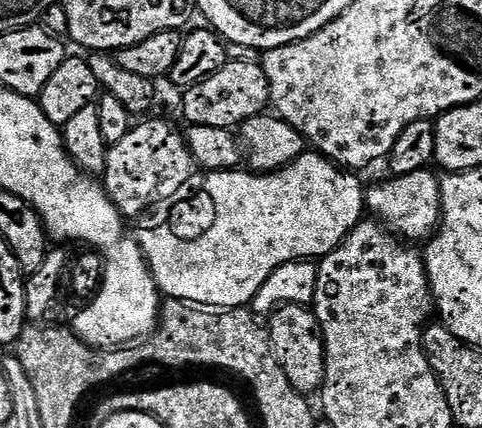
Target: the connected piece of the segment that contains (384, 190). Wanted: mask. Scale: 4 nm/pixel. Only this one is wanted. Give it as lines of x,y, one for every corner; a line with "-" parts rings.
424,169
408,175
396,175
388,178
388,183
368,186
365,191
365,207
388,232
394,233
400,240
426,240
438,228
441,218
439,205
439,179
434,170

